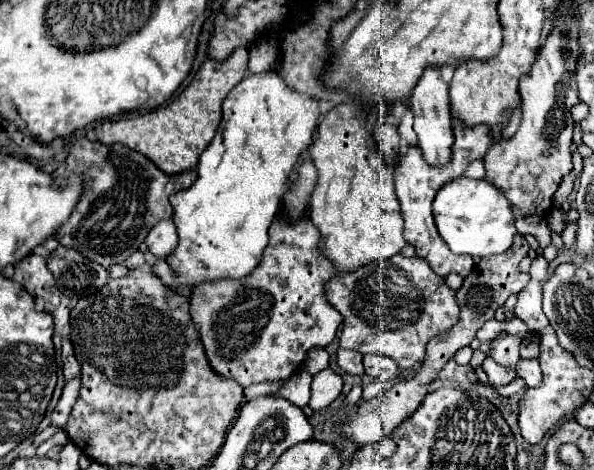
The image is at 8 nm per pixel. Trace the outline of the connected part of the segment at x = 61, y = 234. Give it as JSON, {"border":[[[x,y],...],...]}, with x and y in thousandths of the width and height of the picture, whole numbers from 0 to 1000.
{"border":[[[133,294],[89,374],[140,370],[143,404],[126,438],[116,472],[93,498],[99,515],[113,528],[133,532],[143,549],[177,562],[204,562],[214,545],[234,532],[247,494],[271,468],[291,464],[291,438],[285,417],[298,404],[318,400],[332,383],[328,362],[311,362],[305,370],[278,370],[247,332],[210,315],[207,306],[177,311],[170,302],[150,302]]]}

